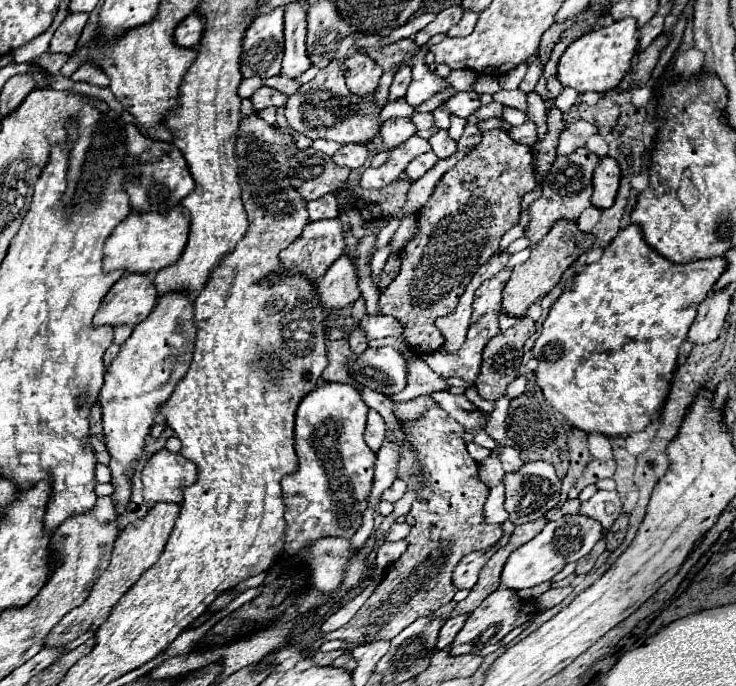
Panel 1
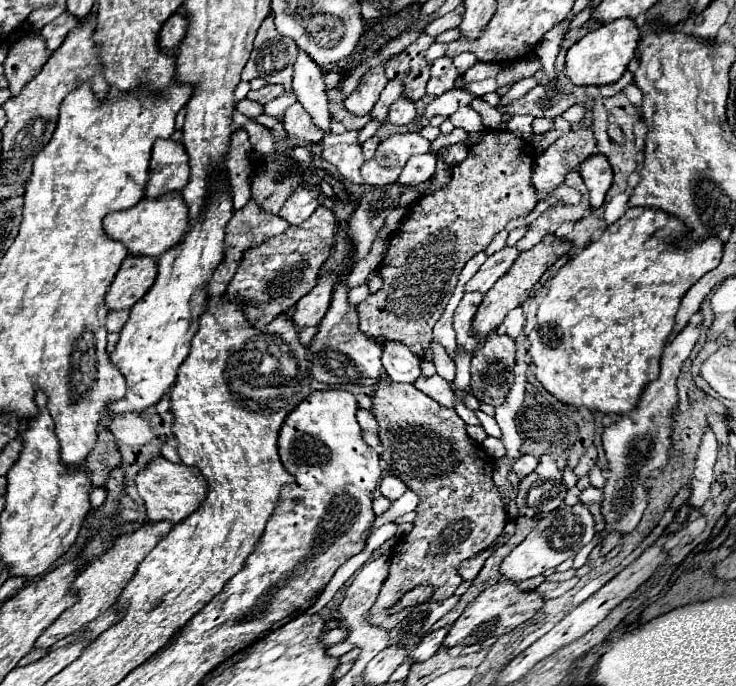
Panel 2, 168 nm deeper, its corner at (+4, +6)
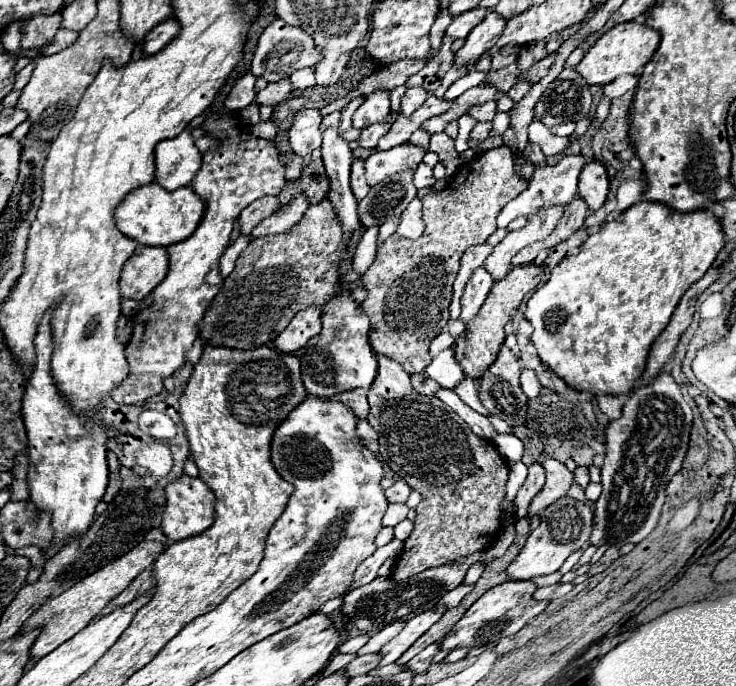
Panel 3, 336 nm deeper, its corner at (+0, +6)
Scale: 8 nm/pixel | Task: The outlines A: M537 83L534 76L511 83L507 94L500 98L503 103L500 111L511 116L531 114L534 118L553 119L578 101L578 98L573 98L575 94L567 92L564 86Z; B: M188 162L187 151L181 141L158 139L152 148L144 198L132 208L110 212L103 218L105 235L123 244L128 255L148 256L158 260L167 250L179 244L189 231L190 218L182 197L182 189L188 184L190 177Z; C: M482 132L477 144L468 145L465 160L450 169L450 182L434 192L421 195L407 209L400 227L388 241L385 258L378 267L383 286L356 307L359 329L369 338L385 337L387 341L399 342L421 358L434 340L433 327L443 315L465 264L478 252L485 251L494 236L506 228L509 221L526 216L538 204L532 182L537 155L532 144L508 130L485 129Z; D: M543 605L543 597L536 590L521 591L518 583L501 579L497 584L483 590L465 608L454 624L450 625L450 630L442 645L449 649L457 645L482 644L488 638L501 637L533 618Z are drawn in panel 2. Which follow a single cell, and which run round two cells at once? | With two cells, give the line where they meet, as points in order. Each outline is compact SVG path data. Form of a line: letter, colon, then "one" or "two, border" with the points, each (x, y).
A: two, border (536, 83), (520, 97), (503, 103)
B: two, border (181, 191), (169, 191), (154, 198), (144, 197)
C: one
D: one

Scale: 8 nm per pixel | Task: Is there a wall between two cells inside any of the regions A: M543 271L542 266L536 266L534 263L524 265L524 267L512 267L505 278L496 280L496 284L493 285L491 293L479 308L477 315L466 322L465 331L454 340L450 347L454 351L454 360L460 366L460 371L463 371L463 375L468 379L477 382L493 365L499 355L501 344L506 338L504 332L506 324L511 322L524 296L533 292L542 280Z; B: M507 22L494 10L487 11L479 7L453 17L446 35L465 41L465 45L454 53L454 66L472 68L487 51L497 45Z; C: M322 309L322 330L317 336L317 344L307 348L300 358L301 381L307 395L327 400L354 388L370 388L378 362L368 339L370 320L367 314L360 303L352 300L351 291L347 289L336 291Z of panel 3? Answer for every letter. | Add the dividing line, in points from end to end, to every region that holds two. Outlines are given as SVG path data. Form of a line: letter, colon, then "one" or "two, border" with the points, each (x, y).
A: one
B: two, border (487, 11), (481, 21), (466, 36), (466, 39)
C: one

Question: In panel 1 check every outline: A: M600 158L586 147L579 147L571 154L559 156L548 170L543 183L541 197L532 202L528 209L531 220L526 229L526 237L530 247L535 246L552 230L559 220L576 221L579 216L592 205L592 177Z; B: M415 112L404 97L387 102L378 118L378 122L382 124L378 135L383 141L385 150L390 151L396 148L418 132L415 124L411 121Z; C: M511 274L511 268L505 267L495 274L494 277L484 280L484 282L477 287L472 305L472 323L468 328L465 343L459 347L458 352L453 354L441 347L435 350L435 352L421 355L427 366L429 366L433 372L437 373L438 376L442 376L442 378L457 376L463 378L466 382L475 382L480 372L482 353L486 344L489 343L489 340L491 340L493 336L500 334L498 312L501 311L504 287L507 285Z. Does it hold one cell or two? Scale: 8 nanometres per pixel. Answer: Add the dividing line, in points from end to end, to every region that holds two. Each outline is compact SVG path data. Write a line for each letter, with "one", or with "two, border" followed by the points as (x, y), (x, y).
A: one
B: two, border (410, 118), (406, 116), (391, 117), (382, 124)
C: two, border (497, 313), (487, 312), (472, 323)

